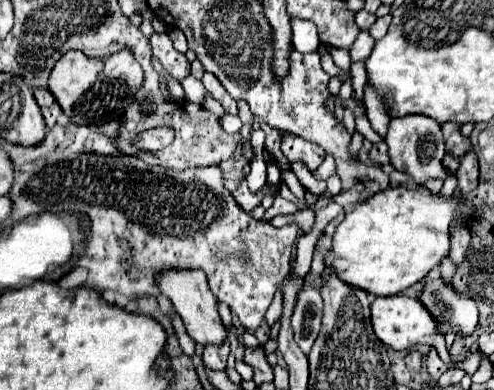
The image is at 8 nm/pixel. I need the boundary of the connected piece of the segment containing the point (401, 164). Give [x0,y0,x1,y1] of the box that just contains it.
[385,116,445,186]

